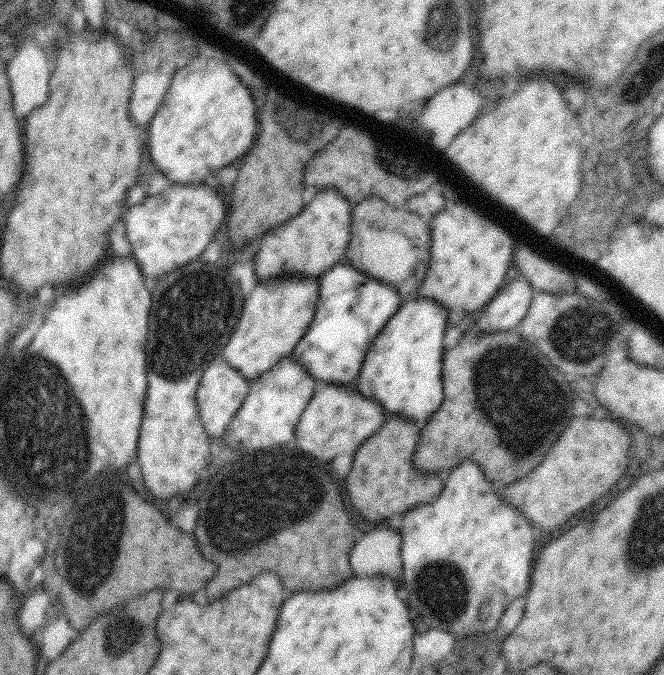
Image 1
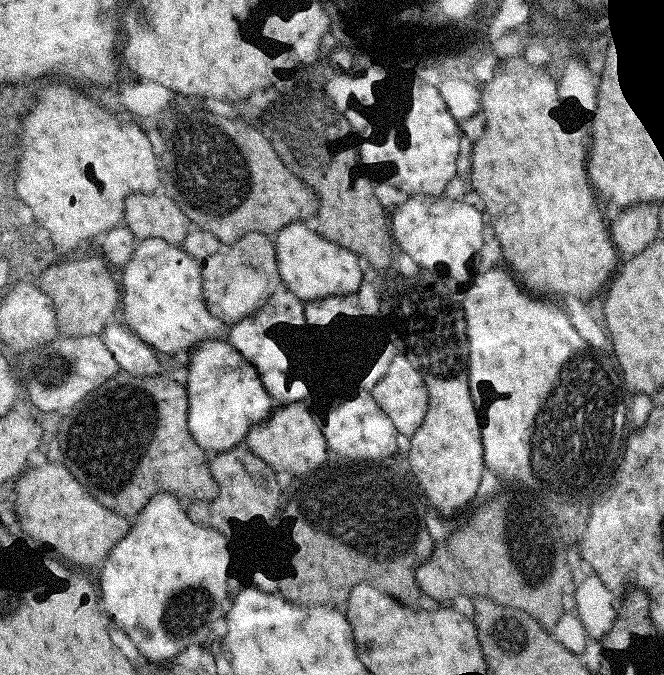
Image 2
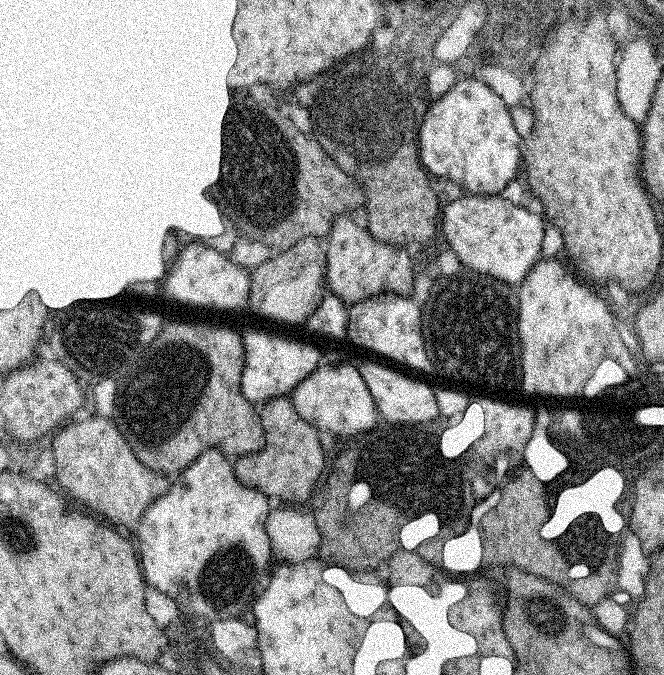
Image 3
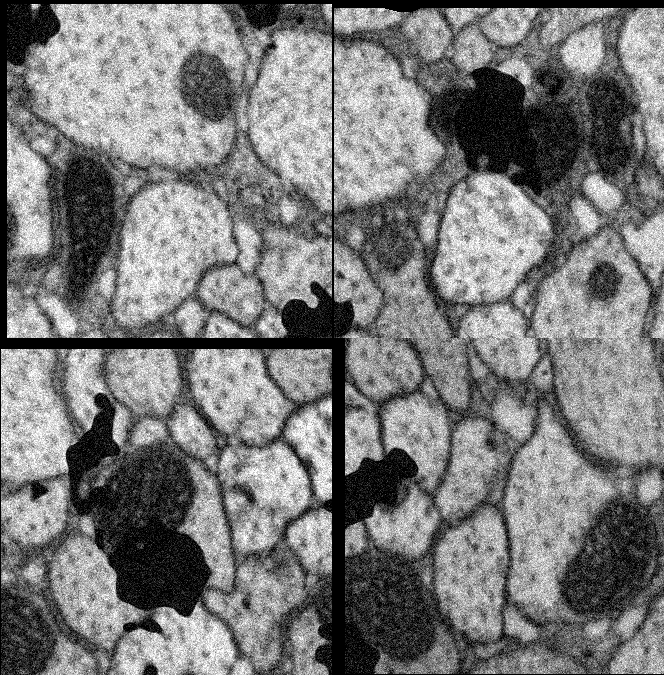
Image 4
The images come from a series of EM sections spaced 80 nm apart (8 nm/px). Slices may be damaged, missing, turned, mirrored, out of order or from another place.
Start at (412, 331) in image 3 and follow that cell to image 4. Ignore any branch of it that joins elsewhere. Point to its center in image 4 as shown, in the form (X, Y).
(416, 432)

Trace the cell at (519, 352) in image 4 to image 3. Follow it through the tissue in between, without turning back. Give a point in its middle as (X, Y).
(493, 238)

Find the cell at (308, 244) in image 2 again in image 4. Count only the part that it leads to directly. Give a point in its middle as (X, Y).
(382, 366)

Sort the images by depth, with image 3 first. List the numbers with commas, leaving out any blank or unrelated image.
3, 1, 2, 4

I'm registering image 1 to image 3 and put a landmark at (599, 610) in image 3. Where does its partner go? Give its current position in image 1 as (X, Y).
(70, 622)

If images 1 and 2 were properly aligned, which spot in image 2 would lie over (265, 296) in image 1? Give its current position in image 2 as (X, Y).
(351, 301)

